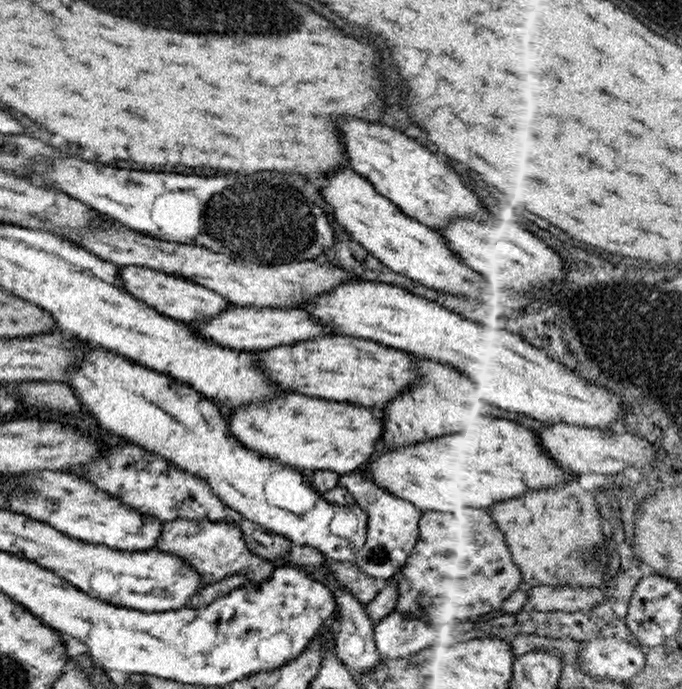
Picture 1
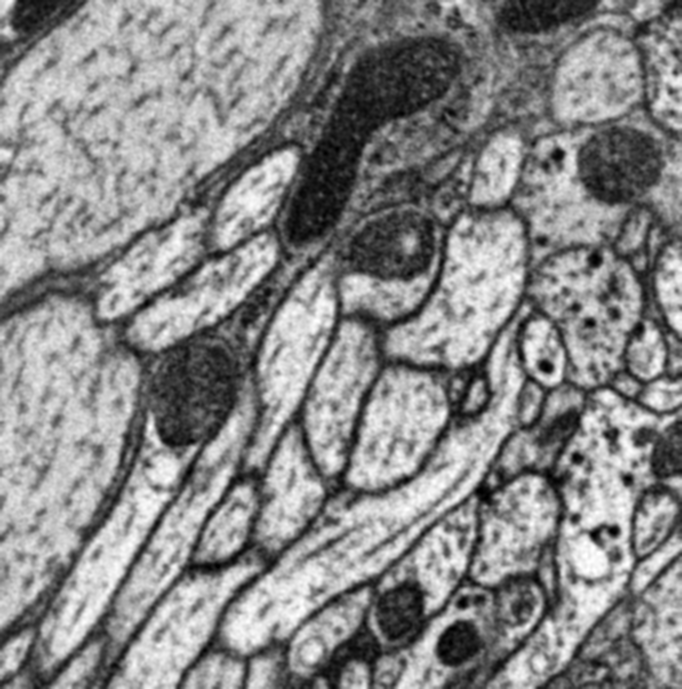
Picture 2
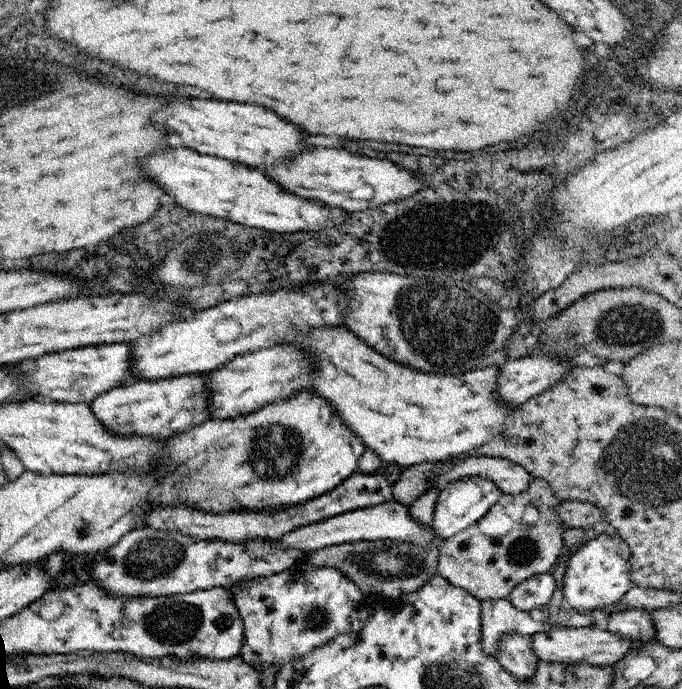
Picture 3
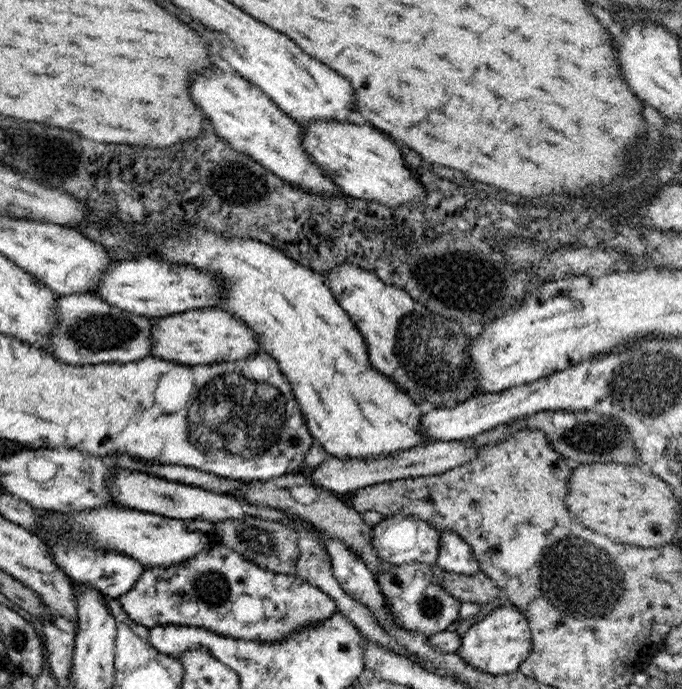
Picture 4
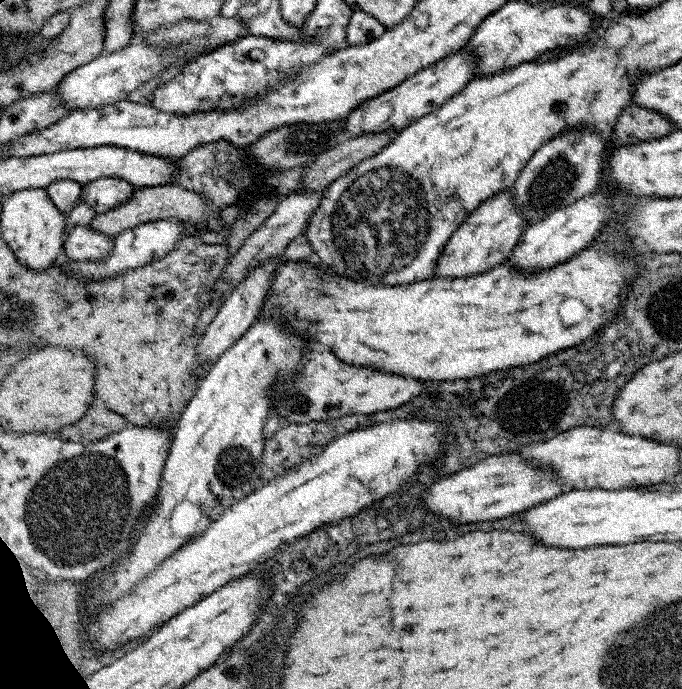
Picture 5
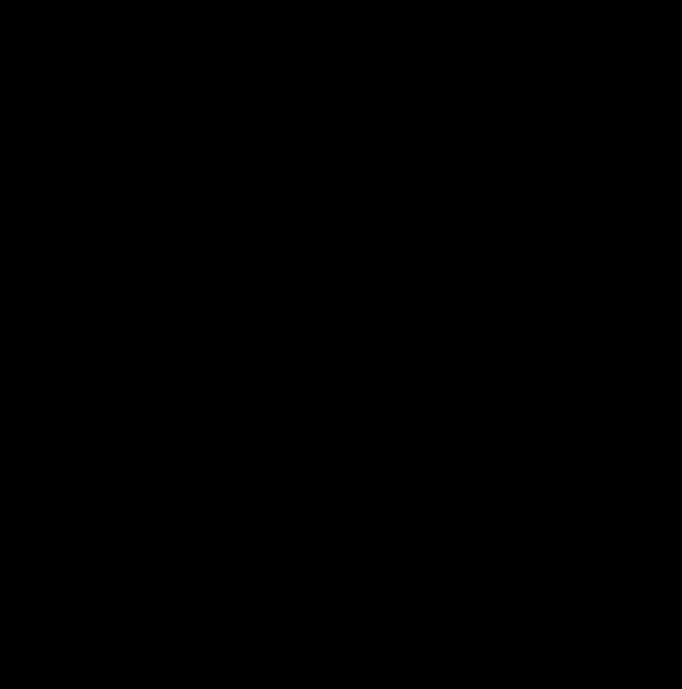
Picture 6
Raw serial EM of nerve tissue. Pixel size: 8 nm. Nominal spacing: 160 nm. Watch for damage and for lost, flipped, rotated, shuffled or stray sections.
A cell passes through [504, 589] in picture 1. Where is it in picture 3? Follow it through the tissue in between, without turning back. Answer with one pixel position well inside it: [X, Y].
[490, 558]

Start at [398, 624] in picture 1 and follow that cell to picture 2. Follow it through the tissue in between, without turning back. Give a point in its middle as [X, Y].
[646, 354]

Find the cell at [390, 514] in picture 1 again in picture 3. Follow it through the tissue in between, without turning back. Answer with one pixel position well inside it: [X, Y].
[460, 504]

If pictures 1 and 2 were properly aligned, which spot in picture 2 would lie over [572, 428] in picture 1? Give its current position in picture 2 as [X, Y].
[484, 144]

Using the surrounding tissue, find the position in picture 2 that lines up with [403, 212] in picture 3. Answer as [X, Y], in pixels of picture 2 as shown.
[274, 215]

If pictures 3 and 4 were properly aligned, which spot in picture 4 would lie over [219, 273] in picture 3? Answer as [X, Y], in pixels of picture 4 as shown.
[256, 231]

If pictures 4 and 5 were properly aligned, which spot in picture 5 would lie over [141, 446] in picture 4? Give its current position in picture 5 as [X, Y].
[432, 140]

